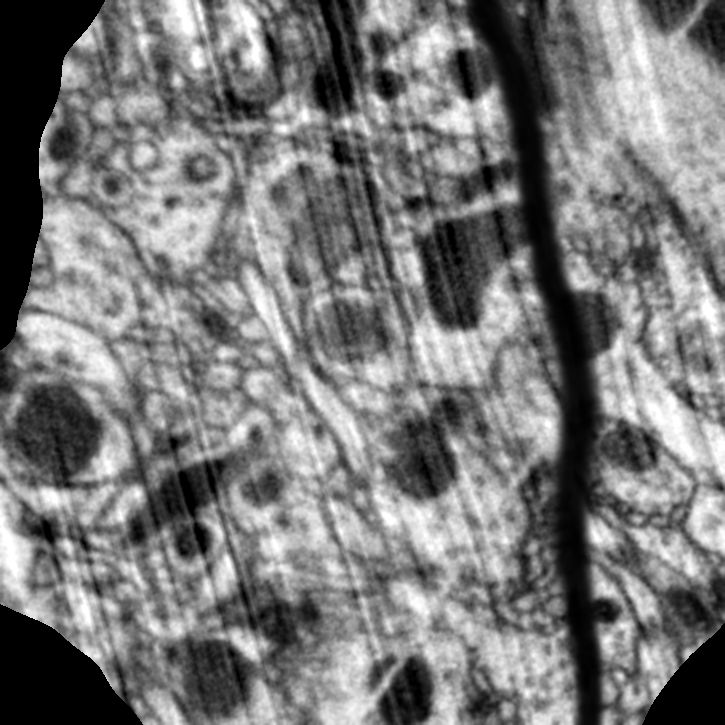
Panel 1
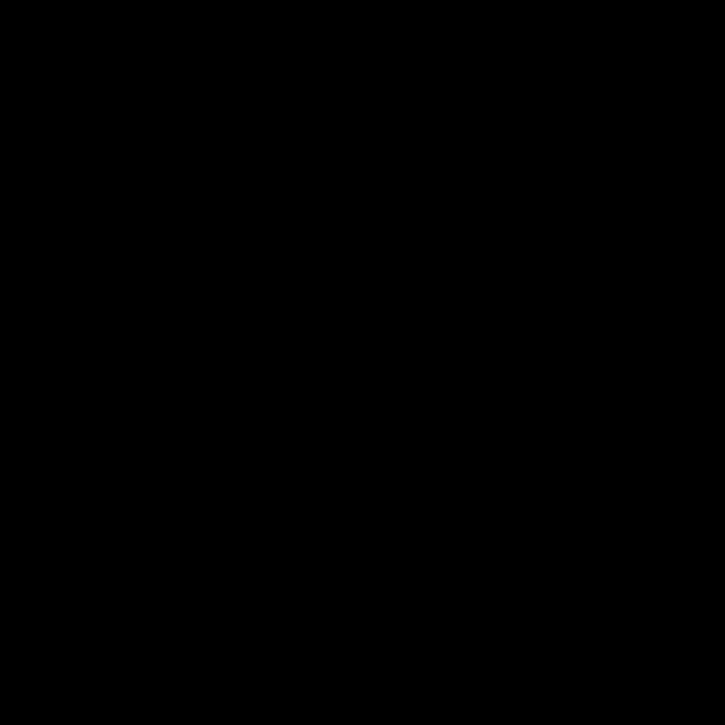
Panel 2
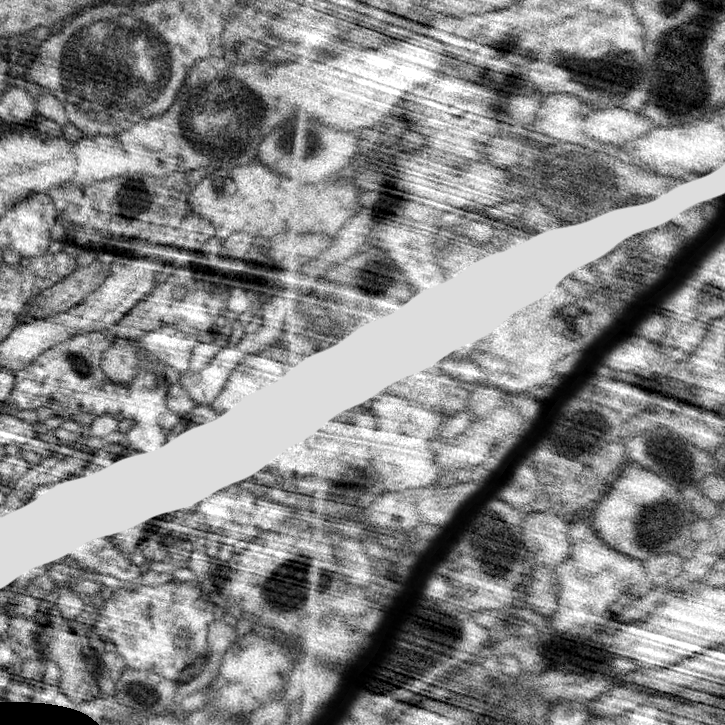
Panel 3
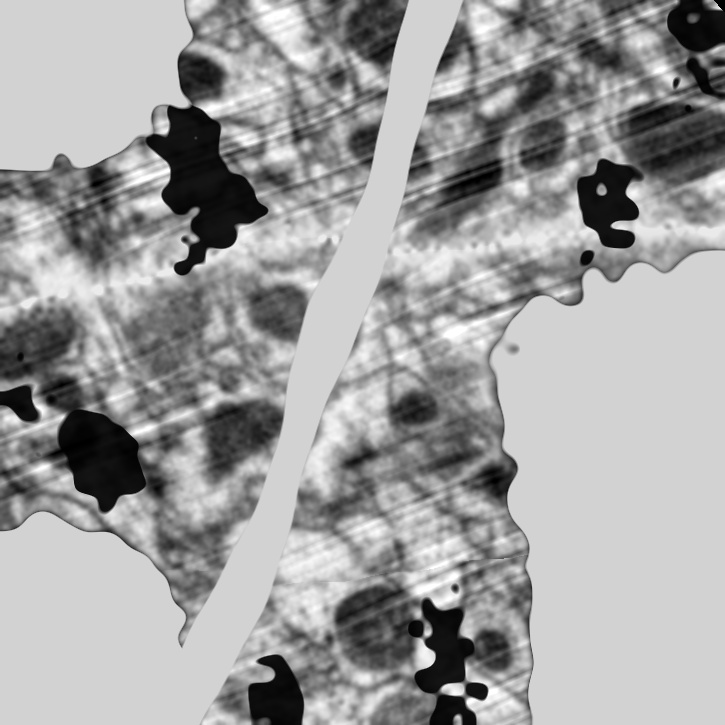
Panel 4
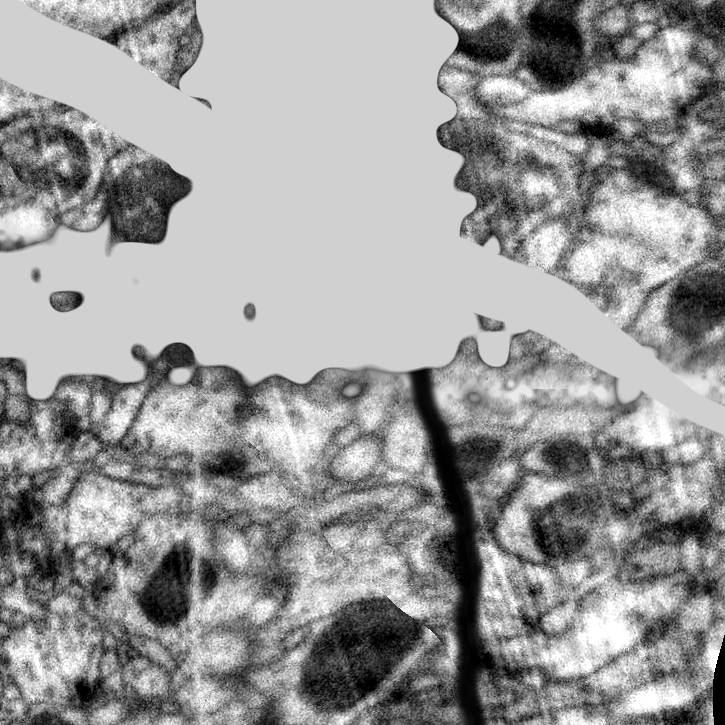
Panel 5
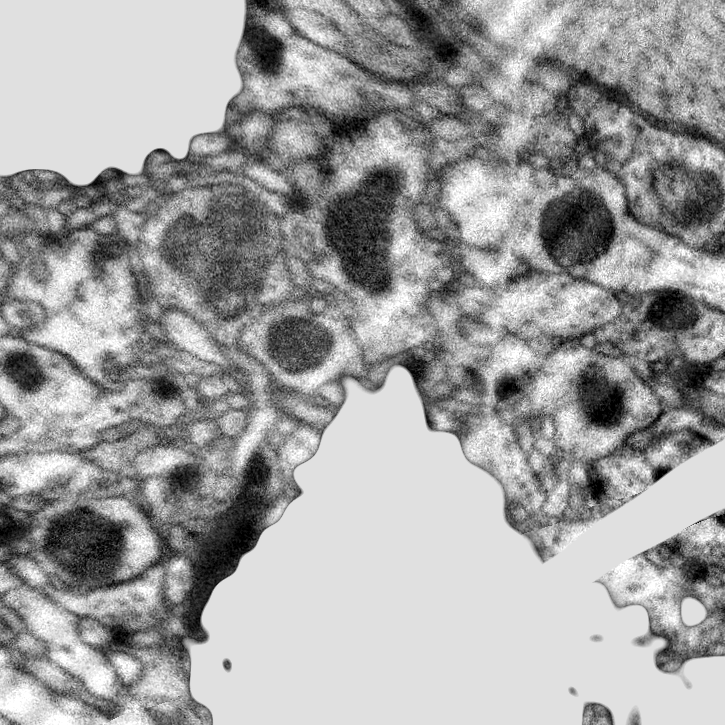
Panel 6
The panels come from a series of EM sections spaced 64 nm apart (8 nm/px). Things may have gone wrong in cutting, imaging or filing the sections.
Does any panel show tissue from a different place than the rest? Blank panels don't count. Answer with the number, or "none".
none

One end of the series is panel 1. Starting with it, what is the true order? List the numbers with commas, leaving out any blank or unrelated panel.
1, 6, 4, 5, 3

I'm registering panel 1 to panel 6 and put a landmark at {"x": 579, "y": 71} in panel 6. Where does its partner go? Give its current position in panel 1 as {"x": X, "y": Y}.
{"x": 665, "y": 191}

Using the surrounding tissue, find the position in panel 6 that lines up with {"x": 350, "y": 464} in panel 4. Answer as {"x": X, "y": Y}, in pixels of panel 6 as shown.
{"x": 424, "y": 291}

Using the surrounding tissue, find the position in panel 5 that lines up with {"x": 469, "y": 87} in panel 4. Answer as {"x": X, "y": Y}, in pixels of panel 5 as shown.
{"x": 498, "y": 543}

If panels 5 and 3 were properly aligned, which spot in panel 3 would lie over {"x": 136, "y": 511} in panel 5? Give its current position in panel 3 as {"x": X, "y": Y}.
{"x": 259, "y": 519}

